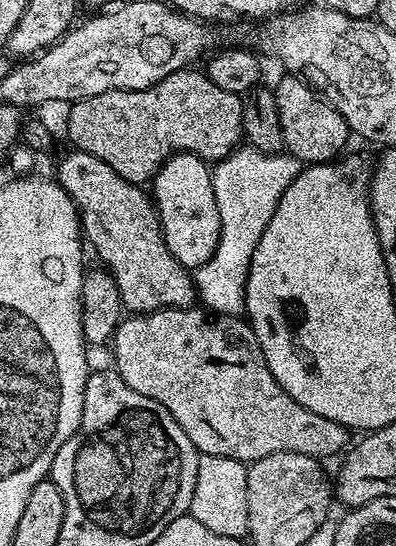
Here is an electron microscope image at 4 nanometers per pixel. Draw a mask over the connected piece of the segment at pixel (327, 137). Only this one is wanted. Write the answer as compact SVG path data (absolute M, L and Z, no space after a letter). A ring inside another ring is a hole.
M283 75L273 85L277 115L281 115L281 135L286 152L292 153L301 163L321 165L330 163L344 152L347 145L349 130L345 119L321 93L315 92L301 77ZM340 152L340 153L339 153Z

